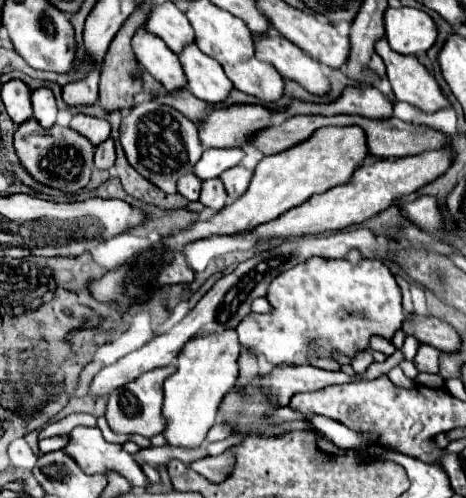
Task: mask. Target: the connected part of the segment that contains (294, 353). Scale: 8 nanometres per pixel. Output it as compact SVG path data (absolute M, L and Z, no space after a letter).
M311 258L273 278L265 298L271 304L271 312L245 316L237 326L237 334L247 352L265 356L273 366L307 364L311 346L315 348L317 358L335 358L335 354L353 358L357 352L365 352L369 348L369 340L373 336L381 336L391 342L395 332L401 330L401 324L407 320L401 304L401 288L395 284L391 270L381 260L359 260L357 264L351 264L349 260Z

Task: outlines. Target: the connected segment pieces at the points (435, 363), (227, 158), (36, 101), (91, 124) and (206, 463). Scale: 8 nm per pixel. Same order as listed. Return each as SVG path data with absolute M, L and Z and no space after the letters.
M427 344L419 346L419 352L415 356L415 366L419 372L427 372L427 374L437 374L439 372L439 350Z
M205 148L201 160L193 168L193 174L203 182L219 178L221 172L237 166L243 160L243 156L245 152L241 148Z
M39 88L31 92L31 104L33 104L33 120L37 120L43 128L51 128L57 118L57 104L53 92L49 88Z
M85 114L73 116L69 128L77 130L81 136L85 136L93 146L105 142L109 138L109 132L111 132L111 126L107 120L99 120L99 118L85 116Z
M231 450L223 452L221 456L207 456L191 464L191 468L201 476L205 476L209 482L225 480L225 476L233 472L233 466L235 466L235 454Z

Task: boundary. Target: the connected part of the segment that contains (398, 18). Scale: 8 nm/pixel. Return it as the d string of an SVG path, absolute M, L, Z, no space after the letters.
M389 8L385 12L385 34L391 48L405 56L423 54L437 42L433 18L417 8Z

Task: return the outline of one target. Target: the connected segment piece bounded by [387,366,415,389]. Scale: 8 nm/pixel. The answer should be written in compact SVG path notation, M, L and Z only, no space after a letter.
M398 366L391 369L387 375L389 379L399 387L409 389L415 386L415 382L407 378Z

